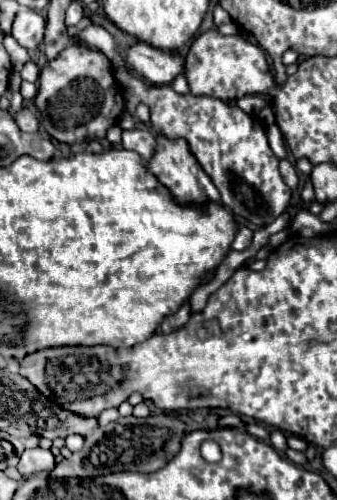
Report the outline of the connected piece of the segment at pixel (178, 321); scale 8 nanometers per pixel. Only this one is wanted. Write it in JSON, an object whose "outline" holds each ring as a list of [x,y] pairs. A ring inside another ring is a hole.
{"outline":[[[184,302],[184,306],[182,306],[178,312],[170,314],[168,318],[164,318],[160,330],[162,330],[164,334],[170,334],[170,332],[182,328],[182,326],[188,322],[188,318],[190,318],[190,308],[188,308],[188,302]]]}

